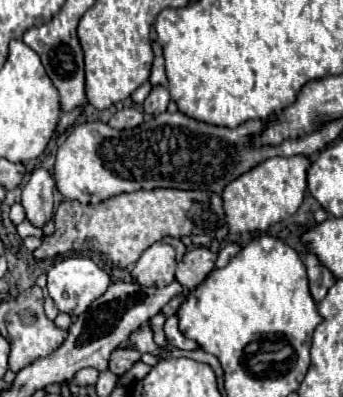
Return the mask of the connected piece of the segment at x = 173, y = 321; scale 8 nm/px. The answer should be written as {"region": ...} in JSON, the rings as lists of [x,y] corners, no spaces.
{"region":[[[177,316],[167,318],[167,322],[165,322],[165,340],[167,340],[167,344],[183,348],[183,350],[195,350],[197,348],[197,342],[189,340],[181,334],[181,330],[177,326]]]}

